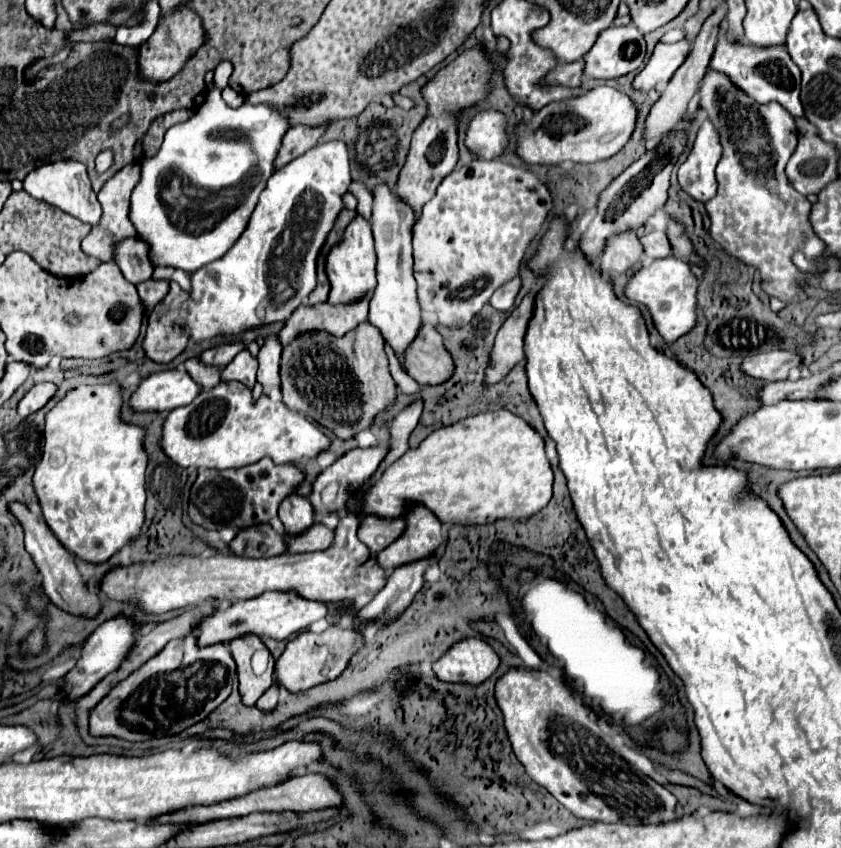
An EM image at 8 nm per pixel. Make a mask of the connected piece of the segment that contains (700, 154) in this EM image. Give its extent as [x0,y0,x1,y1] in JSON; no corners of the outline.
[678,118,722,202]

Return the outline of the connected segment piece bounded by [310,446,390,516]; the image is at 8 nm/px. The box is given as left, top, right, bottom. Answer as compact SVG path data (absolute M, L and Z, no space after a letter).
M372 446L372 448L354 448L348 454L344 454L342 458L338 458L330 468L326 468L324 472L320 472L320 476L316 478L314 486L312 486L312 494L310 494L310 502L314 506L314 510L322 516L328 516L332 512L340 512L346 506L348 500L348 492L350 488L358 488L360 484L364 484L380 466L380 462L386 458L390 446Z

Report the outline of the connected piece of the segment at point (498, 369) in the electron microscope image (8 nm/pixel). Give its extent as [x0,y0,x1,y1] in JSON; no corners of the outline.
[486,290,536,384]

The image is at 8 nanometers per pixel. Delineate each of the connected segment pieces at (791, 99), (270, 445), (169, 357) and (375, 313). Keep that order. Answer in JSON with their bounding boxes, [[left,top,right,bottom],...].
[[710,24,804,118],[160,382,330,470],[142,282,188,364],[370,184,422,368]]

